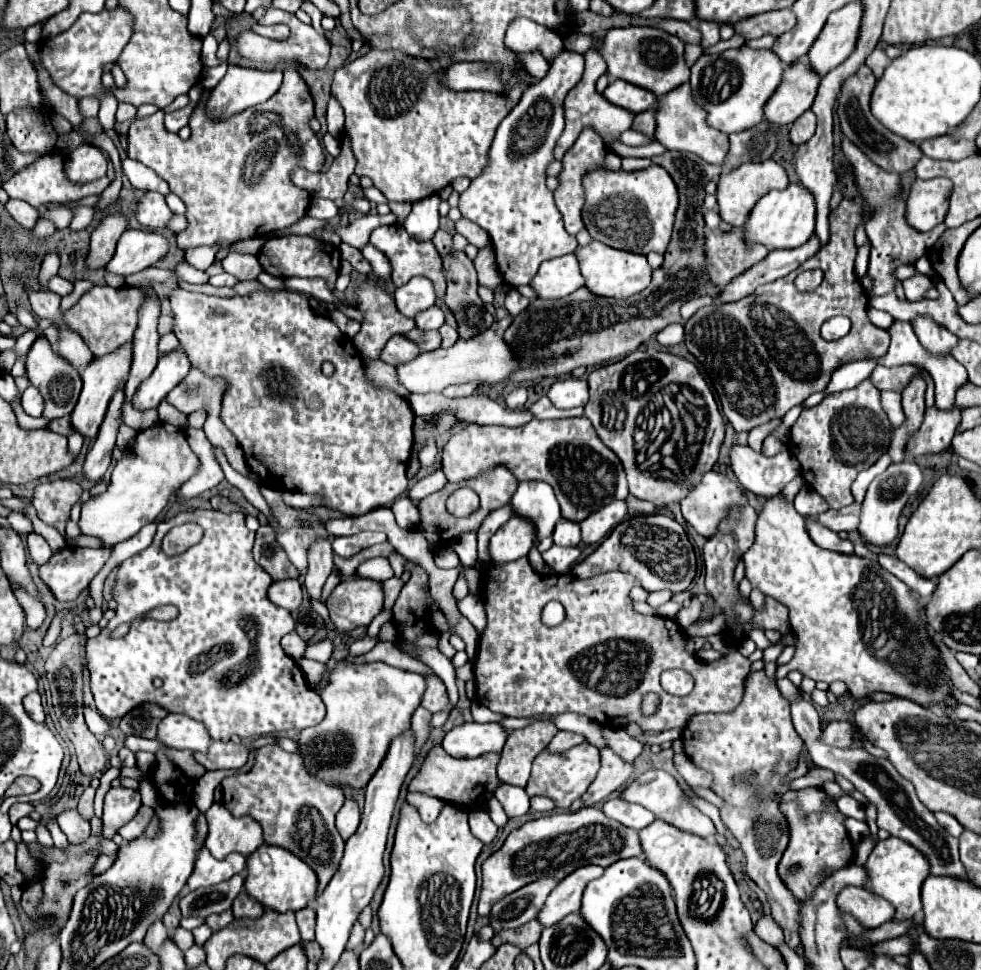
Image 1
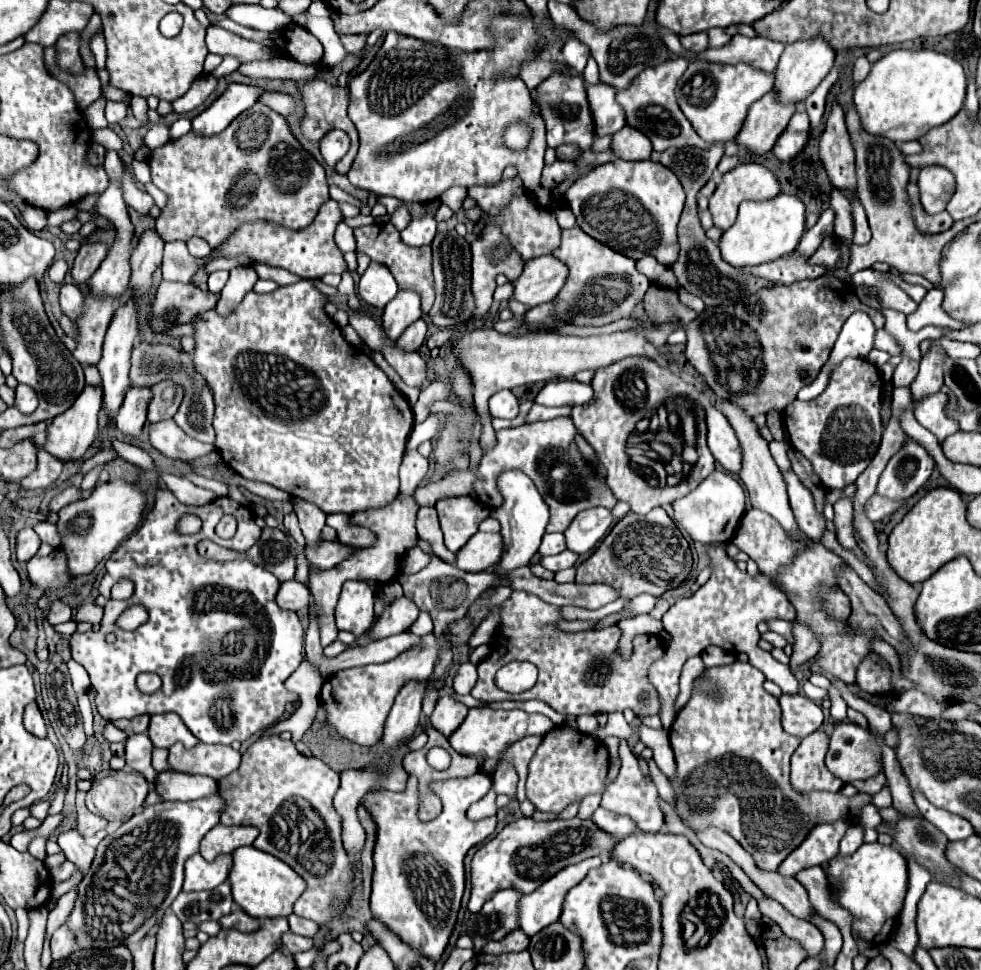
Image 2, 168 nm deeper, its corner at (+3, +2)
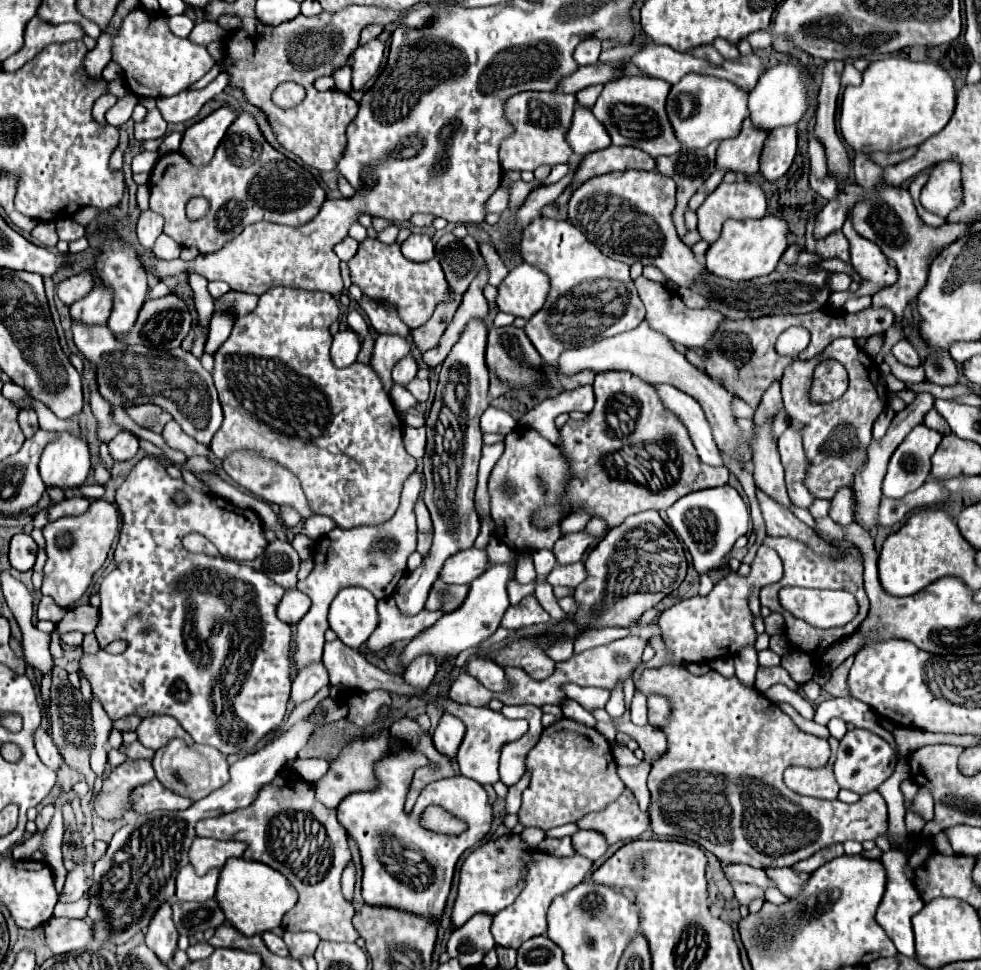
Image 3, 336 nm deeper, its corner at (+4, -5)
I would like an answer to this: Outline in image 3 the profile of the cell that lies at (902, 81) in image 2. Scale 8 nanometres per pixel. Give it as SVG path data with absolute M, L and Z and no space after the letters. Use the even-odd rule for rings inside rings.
M883 58L871 62L863 72L859 86L847 86L841 100L839 130L847 146L855 152L899 152L907 146L919 146L927 138L935 136L945 128L955 110L955 86L951 76L937 62L913 62L905 58Z

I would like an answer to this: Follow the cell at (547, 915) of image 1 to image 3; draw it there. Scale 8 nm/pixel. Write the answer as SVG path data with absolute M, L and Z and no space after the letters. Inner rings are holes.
M531 850L527 856L523 856L525 862L525 886L523 892L515 898L511 906L501 910L493 916L491 934L495 938L497 946L503 948L519 948L525 940L545 934L547 932L547 908L551 900L567 890L571 890L575 884L583 882L585 874L591 870L591 860L583 856L569 856L569 858L555 858L551 854Z

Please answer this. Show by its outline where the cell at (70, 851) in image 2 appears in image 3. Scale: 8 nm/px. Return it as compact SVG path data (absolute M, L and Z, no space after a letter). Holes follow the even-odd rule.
M89 862L77 864L75 870L71 870L67 874L67 882L63 886L63 894L59 894L59 902L75 902L89 890L89 886L87 886L87 872L85 872L89 866L91 866Z

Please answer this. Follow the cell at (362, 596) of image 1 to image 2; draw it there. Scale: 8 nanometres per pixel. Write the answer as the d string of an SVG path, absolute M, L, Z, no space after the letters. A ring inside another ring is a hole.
M346 581L336 605L336 627L356 637L374 625L374 591L364 581Z

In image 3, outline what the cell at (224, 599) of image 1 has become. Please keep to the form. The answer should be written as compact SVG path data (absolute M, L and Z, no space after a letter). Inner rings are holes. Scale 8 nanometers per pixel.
M145 456L137 462L117 488L115 500L121 514L121 538L115 548L115 568L103 578L99 588L100 616L95 634L101 650L81 658L81 670L85 670L93 694L99 696L111 720L129 714L141 718L169 714L197 744L215 746L225 756L253 752L269 732L281 726L291 692L291 628L275 614L285 590L249 566L187 552L181 546L181 538L199 532L213 538L213 544L225 558L257 558L267 548L261 518L255 510L237 508L225 498L195 490L183 478L171 478L155 456ZM177 490L183 490L191 502L177 506L173 502ZM193 632L207 648L193 648ZM113 640L127 640L127 650L117 656L107 654L103 648Z

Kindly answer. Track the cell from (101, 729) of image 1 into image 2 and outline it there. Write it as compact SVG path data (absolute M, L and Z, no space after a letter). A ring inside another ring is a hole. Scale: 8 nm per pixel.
M74 659L68 661L68 667L70 667L72 686L76 696L80 697L83 693L86 693L91 686L89 675L86 669L84 669L82 665L78 665Z

